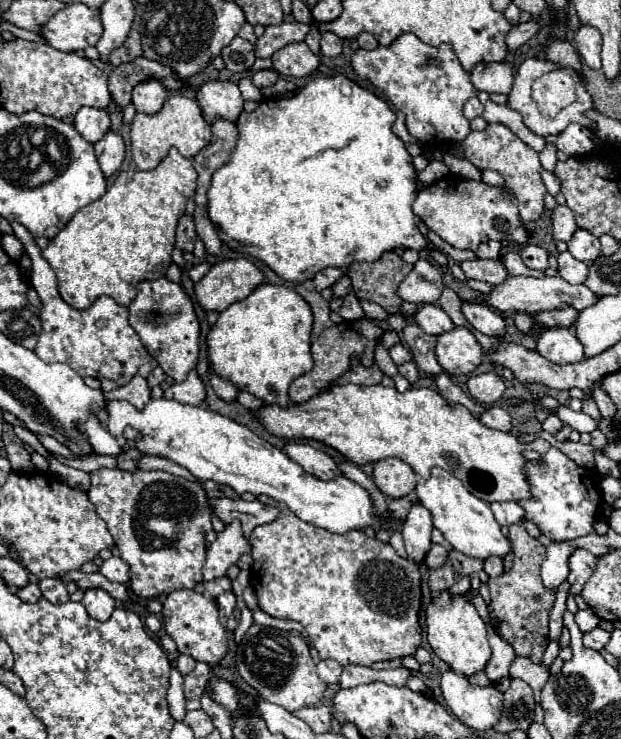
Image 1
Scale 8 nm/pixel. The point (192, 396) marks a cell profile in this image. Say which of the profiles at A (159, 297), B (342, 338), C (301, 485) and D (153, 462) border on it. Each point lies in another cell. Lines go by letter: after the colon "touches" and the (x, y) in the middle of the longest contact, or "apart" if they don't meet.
A: touches (186, 377)
B: apart
C: touches (181, 402)
D: apart

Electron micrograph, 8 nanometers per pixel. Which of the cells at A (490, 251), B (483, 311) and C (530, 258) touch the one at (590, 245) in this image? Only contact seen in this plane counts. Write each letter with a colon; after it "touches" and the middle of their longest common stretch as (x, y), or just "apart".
A: apart
B: apart
C: apart

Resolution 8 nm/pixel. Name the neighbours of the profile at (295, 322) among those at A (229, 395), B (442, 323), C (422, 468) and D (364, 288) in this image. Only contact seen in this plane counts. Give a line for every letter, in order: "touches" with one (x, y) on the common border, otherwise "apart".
A: touches (226, 379)
B: apart
C: touches (278, 405)
D: apart

